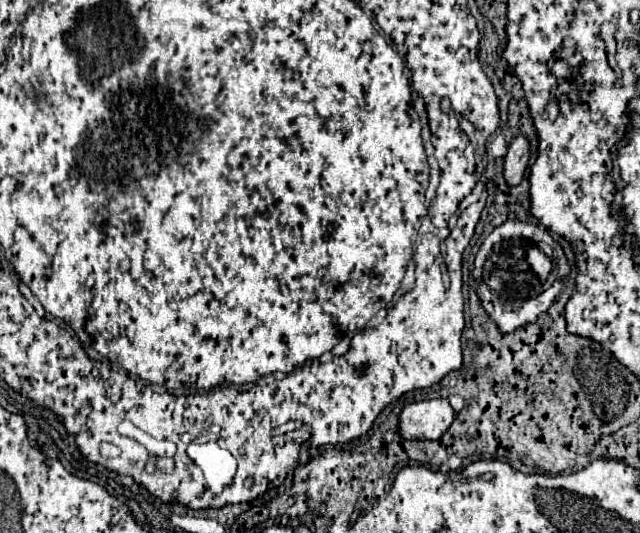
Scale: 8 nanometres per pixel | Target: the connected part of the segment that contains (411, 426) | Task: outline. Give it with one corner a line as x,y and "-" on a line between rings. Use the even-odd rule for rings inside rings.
447,399
409,403
399,415
399,435
403,439
439,439
455,419

